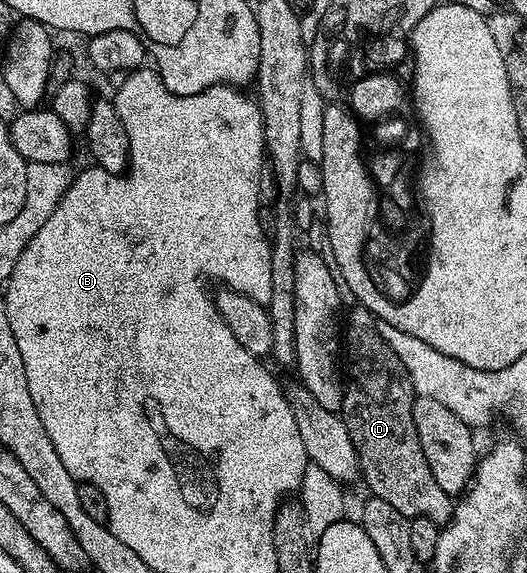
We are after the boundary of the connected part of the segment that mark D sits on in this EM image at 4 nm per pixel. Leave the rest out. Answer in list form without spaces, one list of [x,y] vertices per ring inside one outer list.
[[[352,306],[345,315],[341,343],[345,348],[341,414],[349,437],[353,437],[353,449],[357,449],[359,473],[366,490],[374,498],[389,501],[389,505],[409,521],[427,517],[438,525],[446,525],[454,511],[452,496],[437,485],[433,469],[429,469],[429,461],[425,461],[425,453],[421,453],[421,441],[411,416],[417,396],[411,389],[405,365],[401,365],[397,353],[389,349],[389,341],[381,337],[379,320],[374,313]]]

